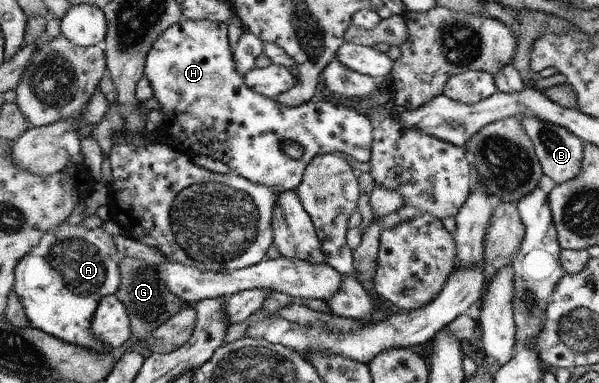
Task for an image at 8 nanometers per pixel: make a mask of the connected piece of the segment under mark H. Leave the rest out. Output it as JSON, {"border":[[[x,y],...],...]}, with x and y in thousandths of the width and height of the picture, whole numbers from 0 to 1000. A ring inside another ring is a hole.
{"border":[[[304,50],[282,70],[260,102],[242,154],[240,198],[257,232],[257,253],[274,295],[274,326],[267,334],[279,379],[311,399],[316,410],[344,405],[372,420],[394,457],[404,457],[427,483],[446,483],[459,493],[494,493],[504,473],[508,444],[528,405],[584,405],[601,426],[618,420],[623,371],[621,321],[599,285],[554,269],[551,261],[519,264],[497,279],[467,279],[461,256],[441,253],[421,238],[391,159],[381,110],[379,60],[361,52]],[[494,368],[506,392],[501,415],[487,415],[474,399],[474,373]]]}

